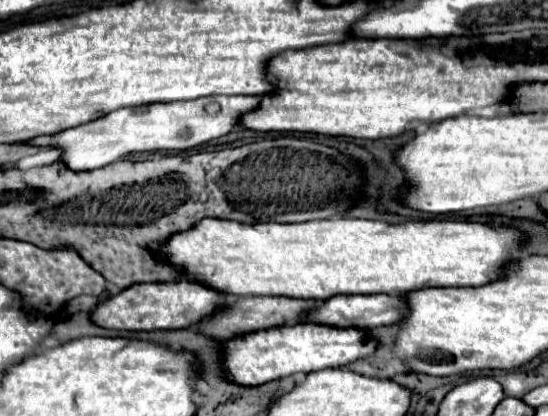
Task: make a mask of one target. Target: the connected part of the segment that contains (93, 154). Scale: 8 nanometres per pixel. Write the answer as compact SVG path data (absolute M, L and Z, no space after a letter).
M270 95L254 96L208 96L194 101L178 101L178 103L152 103L142 107L126 107L120 111L112 111L110 115L84 123L82 127L60 131L58 135L42 135L38 139L28 141L30 145L46 147L54 145L60 147L62 161L72 171L84 171L84 169L98 169L104 165L114 163L126 153L134 151L158 151L158 149L170 149L170 151L184 151L192 149L196 145L208 143L210 139L218 139L222 135L228 135L236 129L242 115L248 111L258 109L262 99Z

